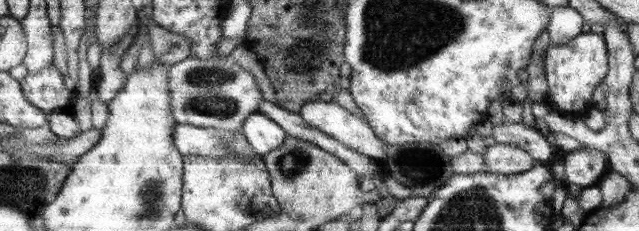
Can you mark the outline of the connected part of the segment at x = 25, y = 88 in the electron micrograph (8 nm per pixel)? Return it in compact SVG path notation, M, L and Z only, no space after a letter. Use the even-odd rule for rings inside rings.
M54 65L44 67L39 73L27 74L21 81L21 89L24 98L37 109L45 113L69 110L74 102L74 91L69 91L63 83L63 76Z

